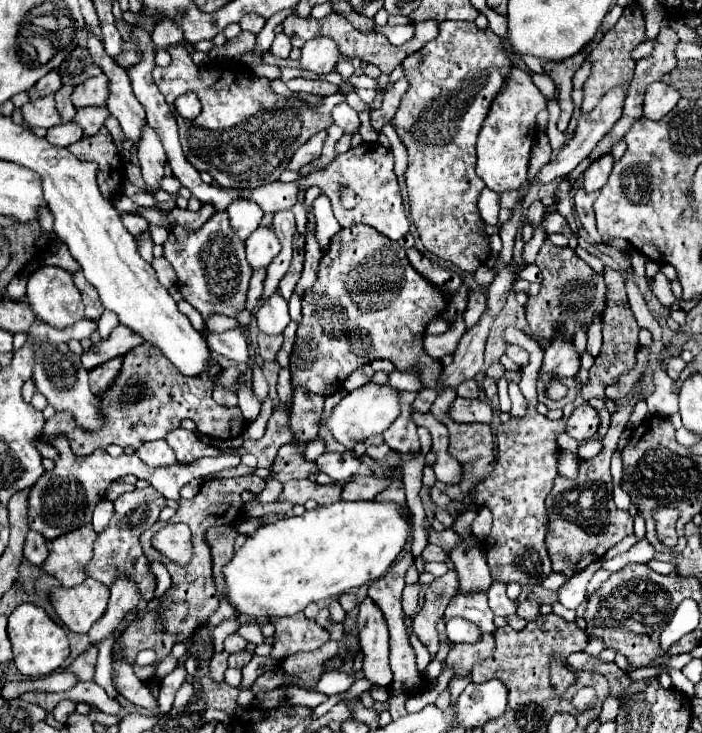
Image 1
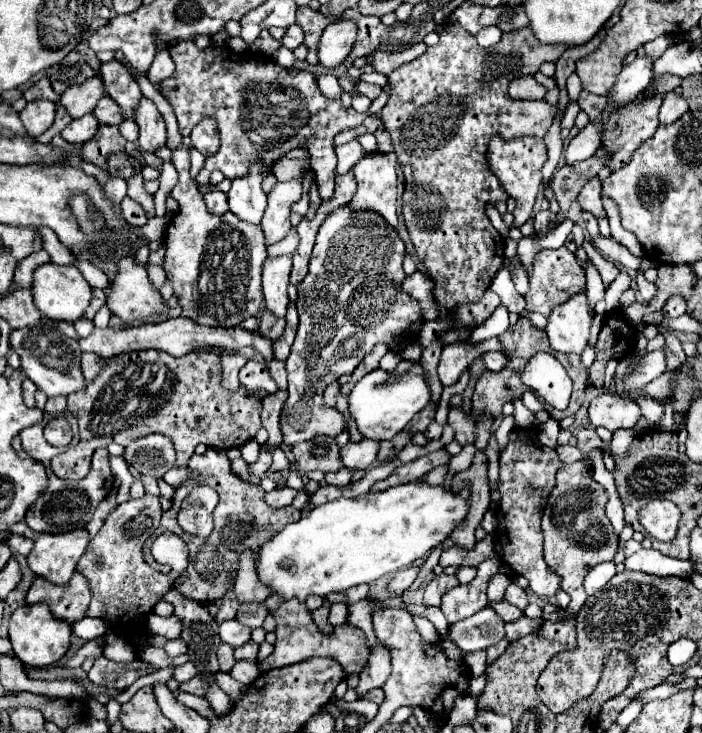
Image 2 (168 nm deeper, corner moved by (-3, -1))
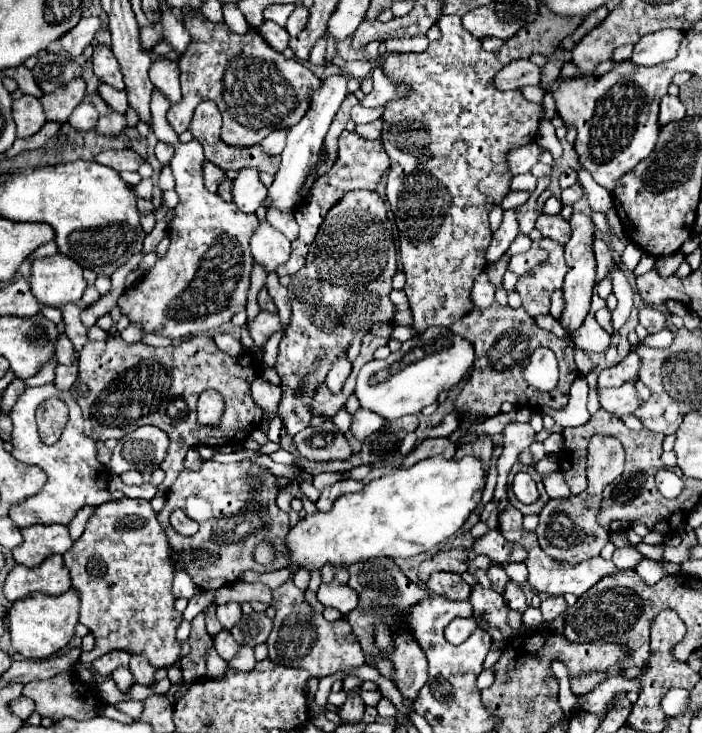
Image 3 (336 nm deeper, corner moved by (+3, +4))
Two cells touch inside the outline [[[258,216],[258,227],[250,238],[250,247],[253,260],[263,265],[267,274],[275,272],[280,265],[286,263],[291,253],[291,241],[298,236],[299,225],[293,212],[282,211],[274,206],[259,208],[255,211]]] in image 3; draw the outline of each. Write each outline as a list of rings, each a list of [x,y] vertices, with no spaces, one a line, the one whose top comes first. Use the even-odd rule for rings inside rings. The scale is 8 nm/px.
[[[271,206],[267,209],[267,220],[274,228],[283,233],[289,241],[298,236],[299,225],[293,212],[282,211]]]
[[[261,207],[257,209],[255,214],[258,216],[259,224],[250,238],[252,258],[257,261],[257,263],[263,265],[267,274],[269,274],[271,272],[275,272],[280,265],[286,263],[291,253],[291,241],[289,241],[283,233],[278,231],[278,229],[274,228],[273,225],[268,222],[266,208]]]

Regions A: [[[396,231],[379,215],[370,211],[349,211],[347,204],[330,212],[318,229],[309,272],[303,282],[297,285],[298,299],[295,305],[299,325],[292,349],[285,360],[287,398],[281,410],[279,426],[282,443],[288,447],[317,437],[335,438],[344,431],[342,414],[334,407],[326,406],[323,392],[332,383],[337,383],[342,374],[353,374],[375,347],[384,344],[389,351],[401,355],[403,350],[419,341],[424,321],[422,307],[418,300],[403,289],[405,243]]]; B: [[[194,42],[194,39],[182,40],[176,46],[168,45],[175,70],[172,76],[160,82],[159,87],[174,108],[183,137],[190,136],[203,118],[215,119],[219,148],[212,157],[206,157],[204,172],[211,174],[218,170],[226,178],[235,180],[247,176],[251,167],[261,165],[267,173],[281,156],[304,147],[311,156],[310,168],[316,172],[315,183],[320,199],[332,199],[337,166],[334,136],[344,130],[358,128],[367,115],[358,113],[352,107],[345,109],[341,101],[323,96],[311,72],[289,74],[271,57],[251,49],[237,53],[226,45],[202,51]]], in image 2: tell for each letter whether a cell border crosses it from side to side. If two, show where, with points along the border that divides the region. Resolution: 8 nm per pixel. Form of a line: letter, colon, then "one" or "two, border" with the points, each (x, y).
A: one
B: one

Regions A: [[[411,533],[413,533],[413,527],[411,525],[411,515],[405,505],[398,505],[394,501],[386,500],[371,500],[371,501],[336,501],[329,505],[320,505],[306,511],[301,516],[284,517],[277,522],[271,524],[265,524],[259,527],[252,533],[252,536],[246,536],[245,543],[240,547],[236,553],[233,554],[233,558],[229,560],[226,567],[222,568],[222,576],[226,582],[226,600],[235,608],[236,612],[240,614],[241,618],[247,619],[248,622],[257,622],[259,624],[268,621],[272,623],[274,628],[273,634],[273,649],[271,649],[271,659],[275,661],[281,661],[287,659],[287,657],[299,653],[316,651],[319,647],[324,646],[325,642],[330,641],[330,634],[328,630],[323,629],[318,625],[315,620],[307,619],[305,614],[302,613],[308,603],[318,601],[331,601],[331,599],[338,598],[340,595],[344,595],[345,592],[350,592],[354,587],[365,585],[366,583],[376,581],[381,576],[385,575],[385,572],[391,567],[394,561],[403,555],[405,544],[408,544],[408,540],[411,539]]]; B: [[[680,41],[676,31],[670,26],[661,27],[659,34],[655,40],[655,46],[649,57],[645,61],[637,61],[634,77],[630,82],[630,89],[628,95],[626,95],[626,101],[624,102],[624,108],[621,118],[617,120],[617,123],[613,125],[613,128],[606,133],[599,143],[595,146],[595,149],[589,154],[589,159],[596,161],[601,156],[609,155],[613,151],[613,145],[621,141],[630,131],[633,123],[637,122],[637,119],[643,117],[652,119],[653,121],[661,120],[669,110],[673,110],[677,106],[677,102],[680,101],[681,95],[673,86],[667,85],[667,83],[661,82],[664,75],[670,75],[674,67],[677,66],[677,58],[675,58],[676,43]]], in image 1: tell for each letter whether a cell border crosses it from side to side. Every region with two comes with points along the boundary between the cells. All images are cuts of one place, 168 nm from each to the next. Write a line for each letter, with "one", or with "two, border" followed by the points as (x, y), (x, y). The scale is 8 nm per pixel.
A: two, border (301, 612), (280, 617), (270, 617), (267, 620)
B: two, border (660, 82), (653, 82), (644, 93), (642, 107), (642, 114), (644, 116)

